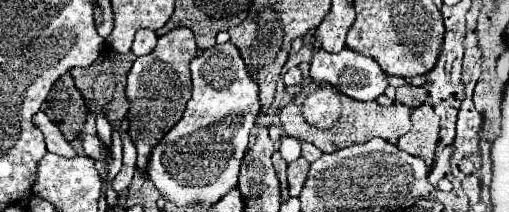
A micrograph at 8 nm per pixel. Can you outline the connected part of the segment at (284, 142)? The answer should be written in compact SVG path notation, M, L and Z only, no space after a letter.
M290 136L280 138L278 152L282 154L282 158L284 158L286 162L294 162L294 160L298 160L298 158L302 156L302 146L300 146L300 140L290 138Z

